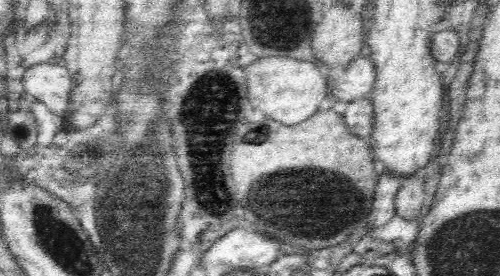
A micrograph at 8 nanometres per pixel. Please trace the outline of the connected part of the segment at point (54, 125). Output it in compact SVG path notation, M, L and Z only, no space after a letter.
M33 99L29 109L37 125L37 144L32 153L42 154L44 150L52 146L53 138L61 129L61 122L55 113L52 113L46 104L38 99Z

